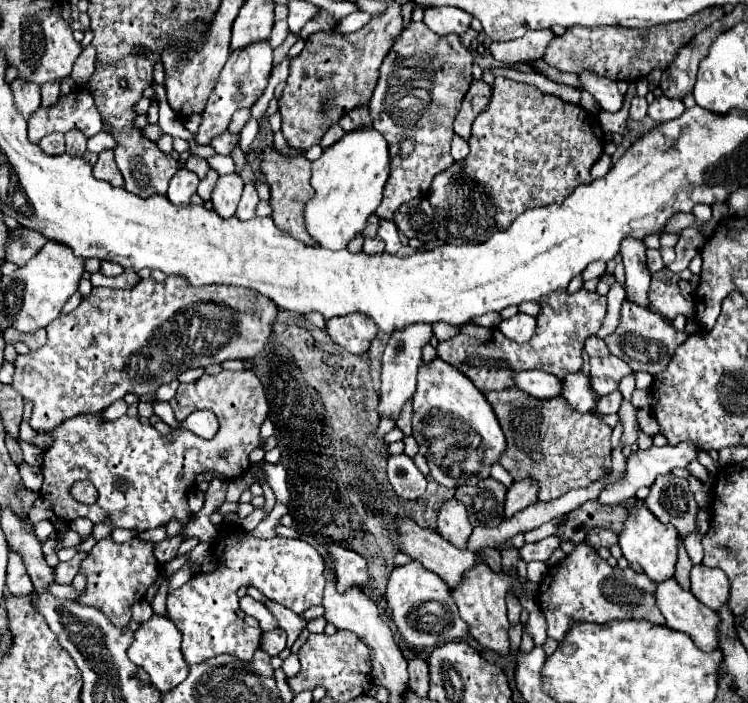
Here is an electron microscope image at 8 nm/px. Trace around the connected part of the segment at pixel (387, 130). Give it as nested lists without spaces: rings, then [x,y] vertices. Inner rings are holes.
[[[411,23],[399,35],[391,55],[385,57],[379,81],[369,101],[373,127],[383,133],[391,153],[391,175],[385,185],[377,215],[393,219],[401,203],[425,197],[433,177],[453,163],[449,147],[453,119],[473,81],[473,57],[459,41],[459,35],[435,35],[425,23]],[[413,61],[413,65],[409,65]]]

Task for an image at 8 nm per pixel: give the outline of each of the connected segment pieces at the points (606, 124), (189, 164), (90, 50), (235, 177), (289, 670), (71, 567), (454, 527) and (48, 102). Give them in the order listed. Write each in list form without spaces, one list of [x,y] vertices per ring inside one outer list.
[[[631,81],[621,111],[616,113],[610,113],[603,110],[600,111],[598,119],[599,123],[601,123],[601,127],[605,129],[605,133],[623,133],[623,131],[625,131],[627,117],[629,117],[629,107],[631,107],[631,99],[633,99],[635,95],[637,95],[637,83]]]
[[[190,156],[184,164],[184,167],[197,173],[200,180],[205,177],[209,170],[207,160],[198,156]]]
[[[89,45],[87,49],[83,49],[79,59],[75,61],[71,77],[75,79],[77,85],[87,85],[89,77],[93,75],[93,71],[95,71],[95,47]]]
[[[229,173],[229,175],[221,175],[215,183],[211,201],[213,201],[213,209],[223,215],[225,219],[235,215],[235,207],[239,203],[243,191],[243,179],[239,173]]]
[[[291,653],[290,656],[283,661],[282,669],[287,677],[293,677],[299,673],[301,668],[297,654]]]
[[[79,552],[71,560],[60,562],[54,569],[55,582],[59,584],[71,584],[72,580],[79,572],[81,561],[85,559],[87,553]]]
[[[455,497],[447,499],[443,503],[443,507],[439,509],[439,521],[437,521],[439,533],[449,539],[451,543],[455,543],[455,547],[465,549],[465,543],[471,535],[471,523],[467,519],[467,511],[463,507],[463,503],[459,503]]]
[[[60,81],[45,83],[41,87],[41,106],[50,107],[54,105],[60,96]]]

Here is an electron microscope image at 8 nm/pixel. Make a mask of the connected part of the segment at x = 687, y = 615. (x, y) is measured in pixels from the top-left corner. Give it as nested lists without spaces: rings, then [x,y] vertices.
[[[675,577],[665,579],[663,583],[655,583],[655,585],[657,585],[655,601],[657,601],[657,607],[659,607],[659,611],[663,613],[663,617],[667,621],[665,623],[667,627],[691,635],[695,645],[703,651],[713,651],[713,649],[721,647],[719,639],[717,639],[717,633],[715,633],[715,625],[719,623],[717,611],[711,611],[707,605],[699,603],[699,599],[695,599],[695,595],[691,595],[689,589],[681,589],[679,583],[675,583]]]

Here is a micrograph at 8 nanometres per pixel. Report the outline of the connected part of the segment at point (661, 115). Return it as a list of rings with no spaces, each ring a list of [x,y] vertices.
[[[665,95],[659,97],[659,99],[655,99],[655,101],[649,105],[649,117],[651,117],[655,123],[663,123],[663,121],[677,119],[683,111],[685,111],[683,101],[679,101],[679,99],[669,99],[669,97],[665,97]]]

